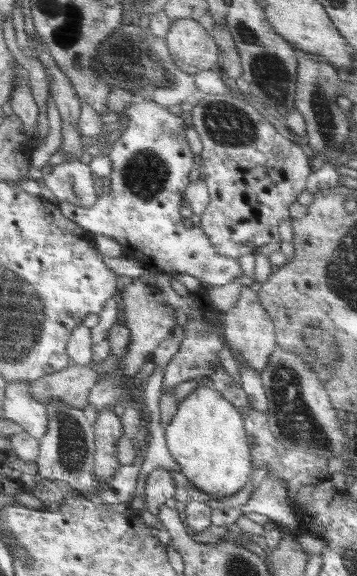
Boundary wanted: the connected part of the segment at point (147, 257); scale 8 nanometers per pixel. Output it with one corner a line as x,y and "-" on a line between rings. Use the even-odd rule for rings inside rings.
135,97
121,114
127,125
127,129
115,136
106,155
112,163
112,171
109,176
111,185
97,198
97,201
89,207
73,205
67,201
59,203
60,209
67,218
71,218
83,229
87,229
92,235
105,235
119,243
121,247
128,245
133,249
135,259
142,265
153,271
163,271
175,275
177,273
188,273
204,283
222,286
235,281
243,275
236,258
218,254
212,241
201,231
200,227
185,227
181,223
179,205
183,199
189,179
187,175
191,172
195,162
193,153
189,151
189,145
185,141
185,123
181,117
169,113
167,107
158,105
153,101
146,101
-
191,229
197,229
197,233
189,233

